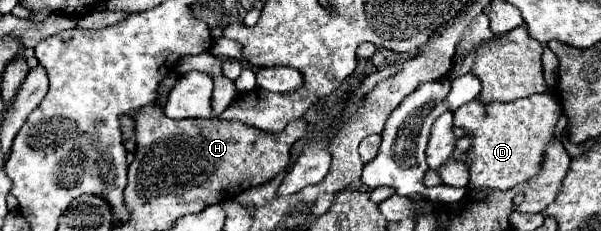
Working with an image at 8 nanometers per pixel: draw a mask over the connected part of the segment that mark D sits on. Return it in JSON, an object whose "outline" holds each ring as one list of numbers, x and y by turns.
{"outline":[[551,93,531,95,511,103,489,103,483,105,477,99,461,105,453,111,455,127,461,127,473,135,471,143,471,189,511,189,519,183,529,181,539,173,543,151,553,137,553,127,561,117,561,103]]}

